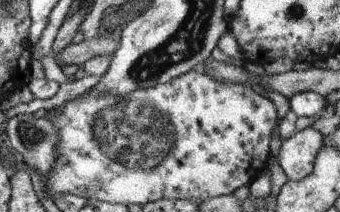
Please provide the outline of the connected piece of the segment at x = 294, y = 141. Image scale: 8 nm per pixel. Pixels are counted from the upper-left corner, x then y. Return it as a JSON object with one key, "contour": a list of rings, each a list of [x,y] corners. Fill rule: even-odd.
{"contour":[[[312,127],[295,132],[280,144],[277,163],[288,181],[301,181],[313,169],[313,161],[324,136]]]}

